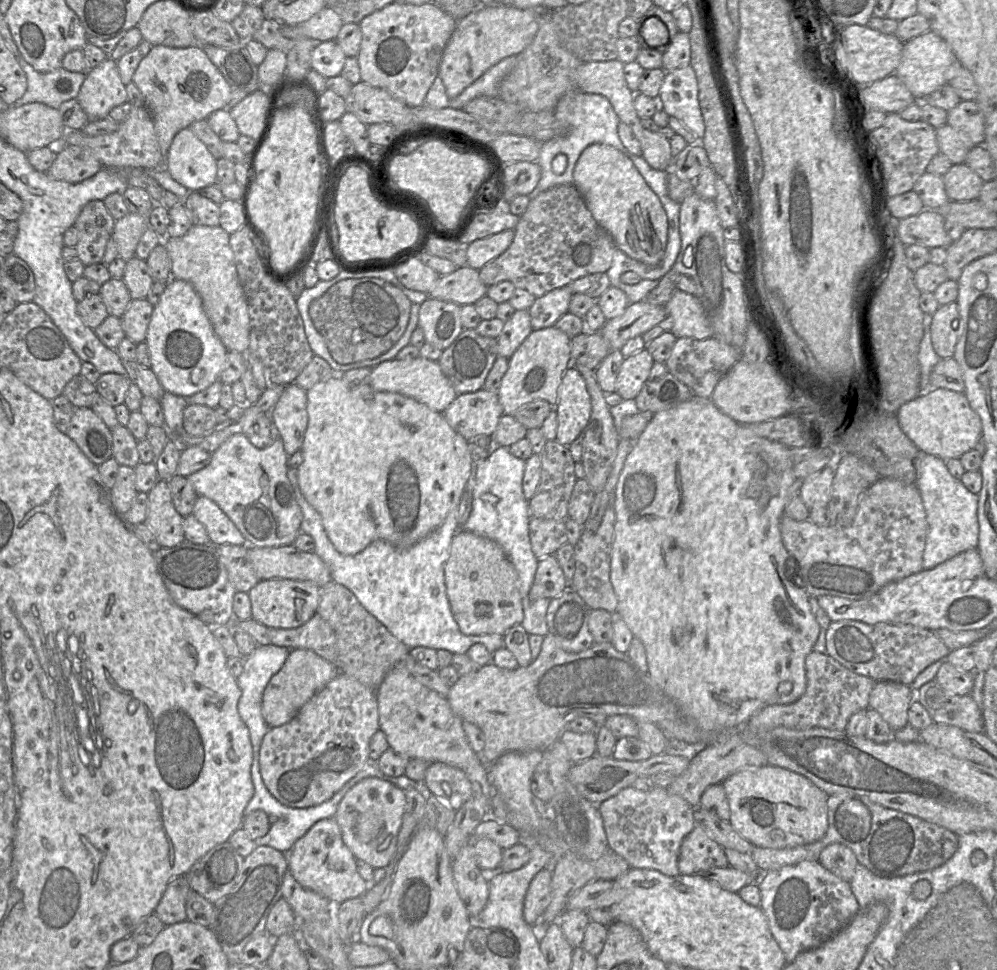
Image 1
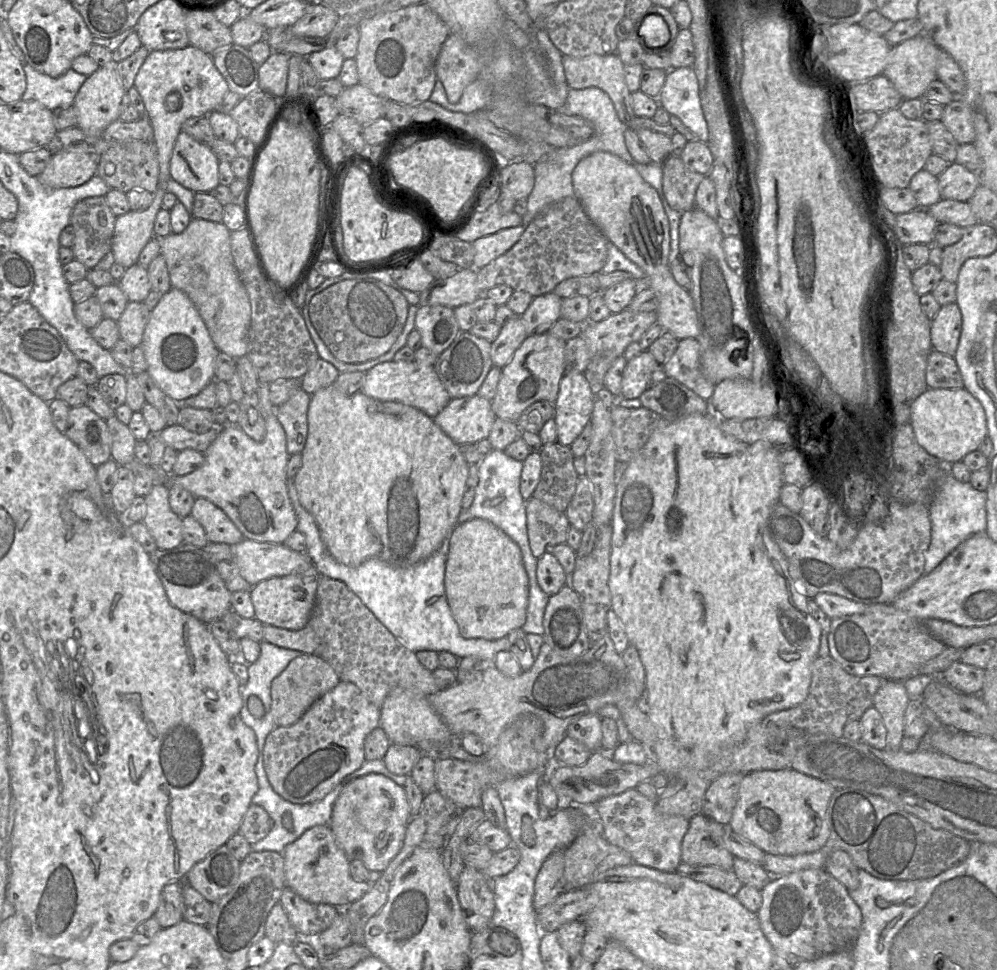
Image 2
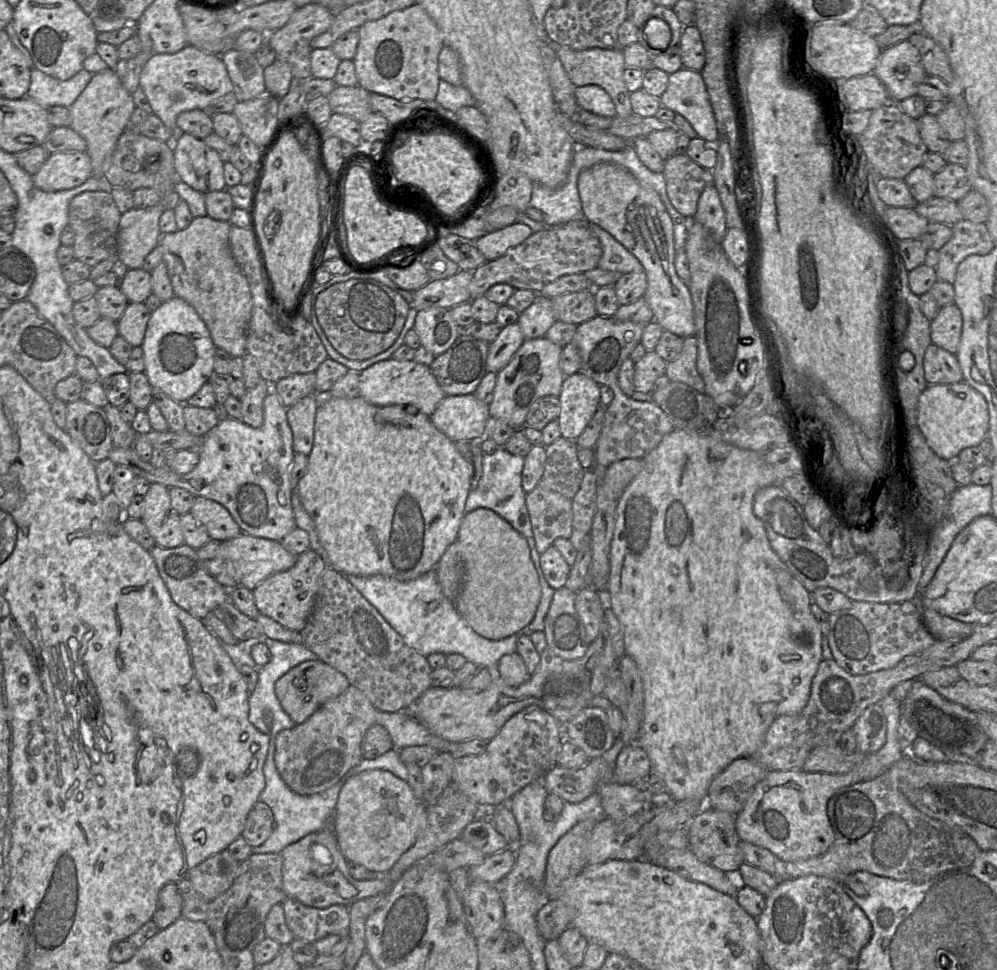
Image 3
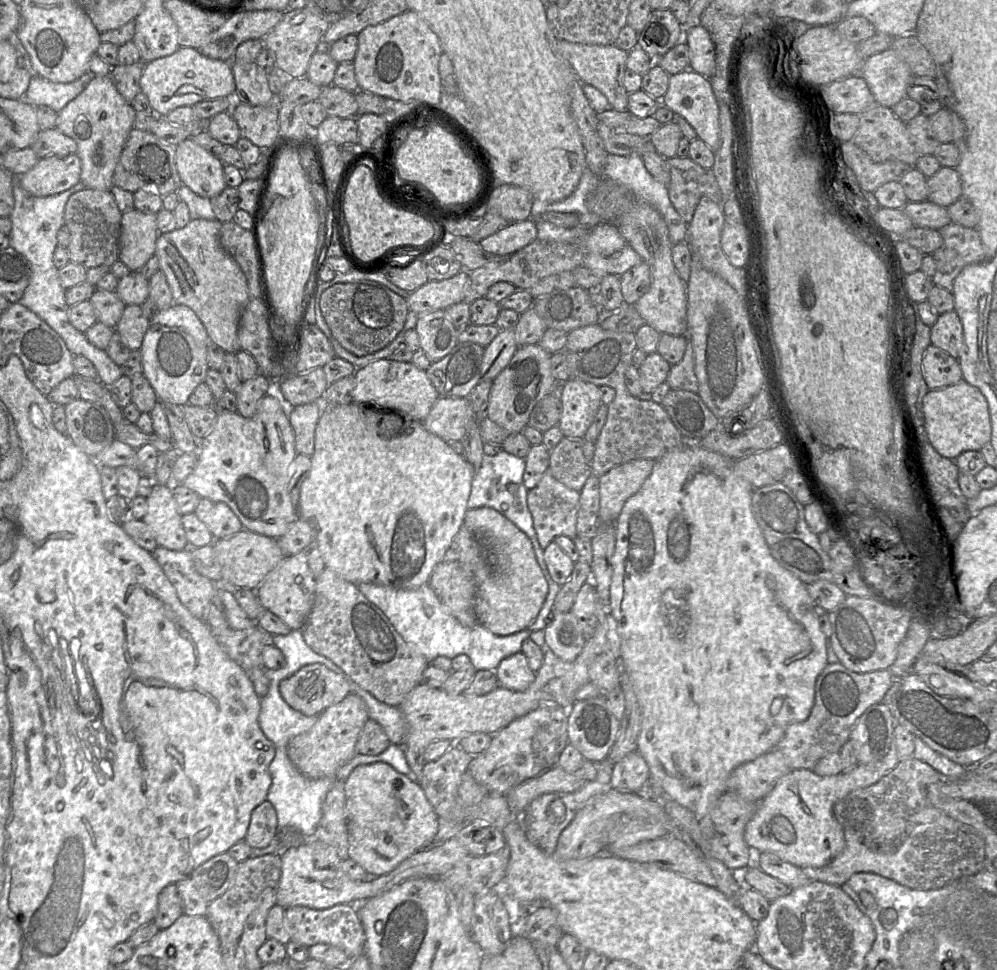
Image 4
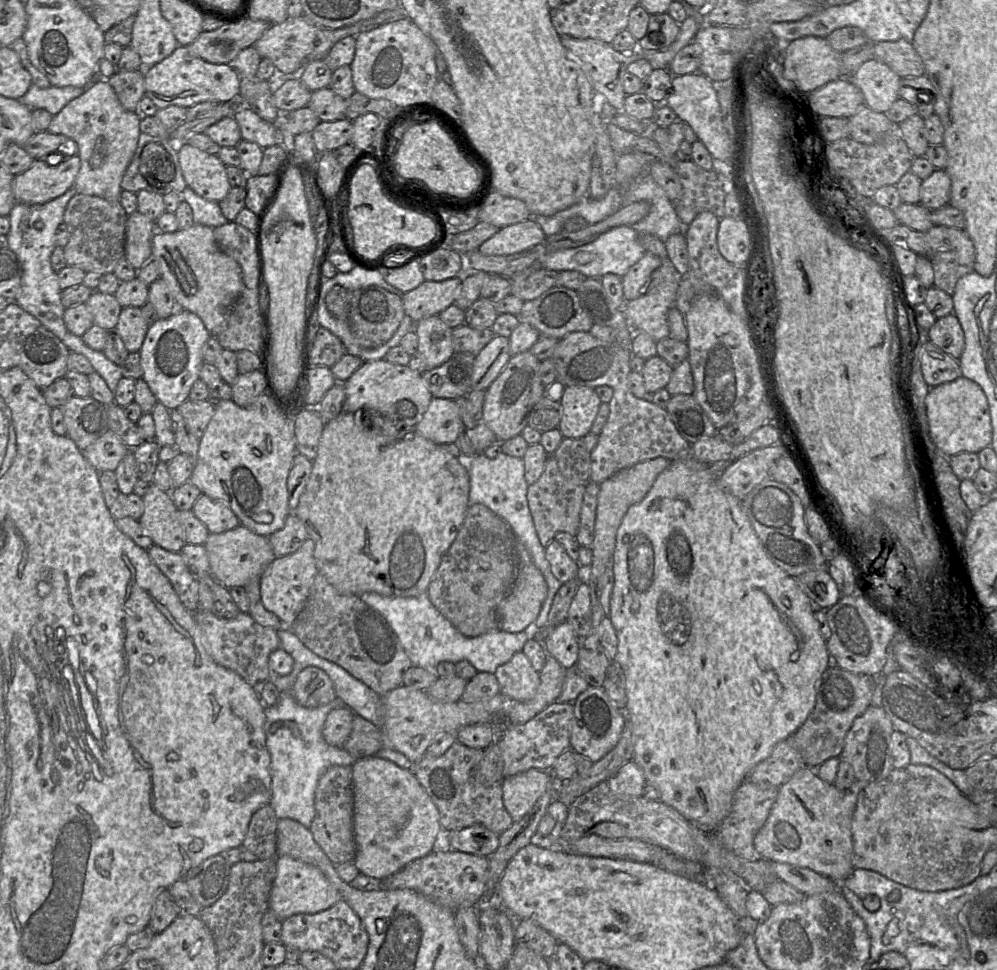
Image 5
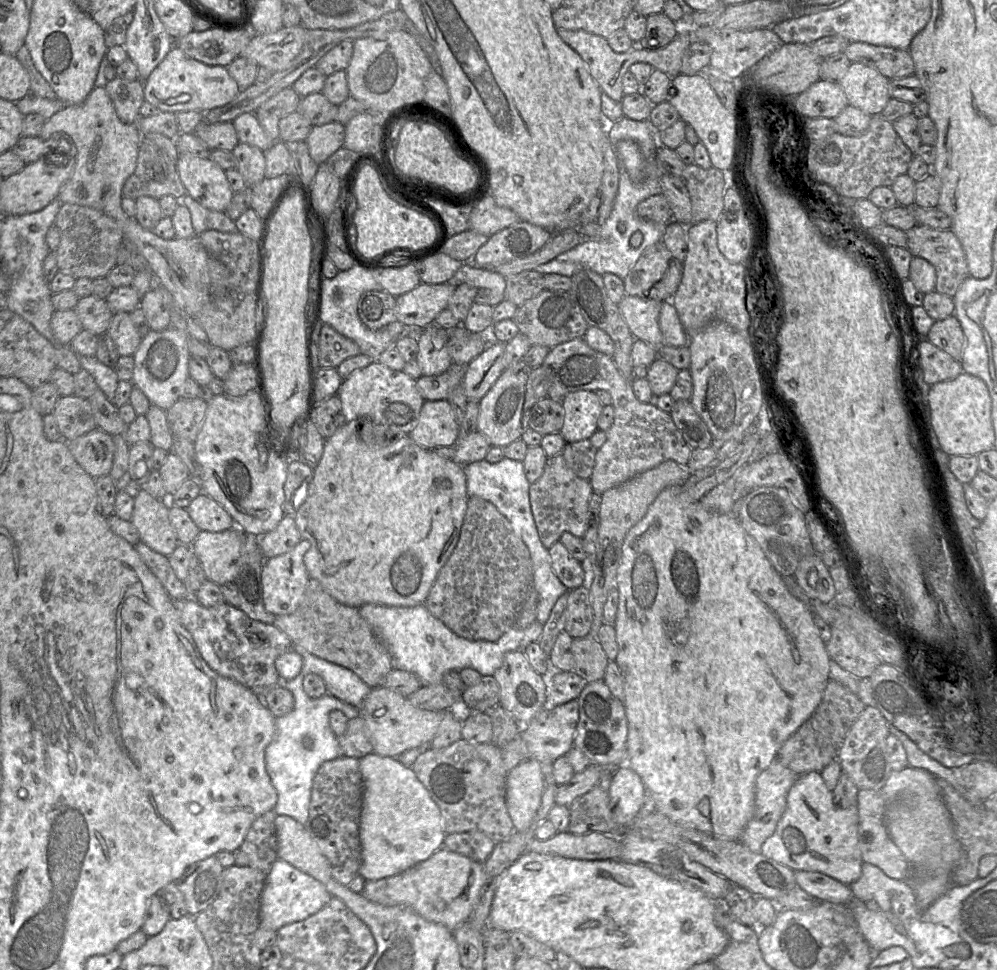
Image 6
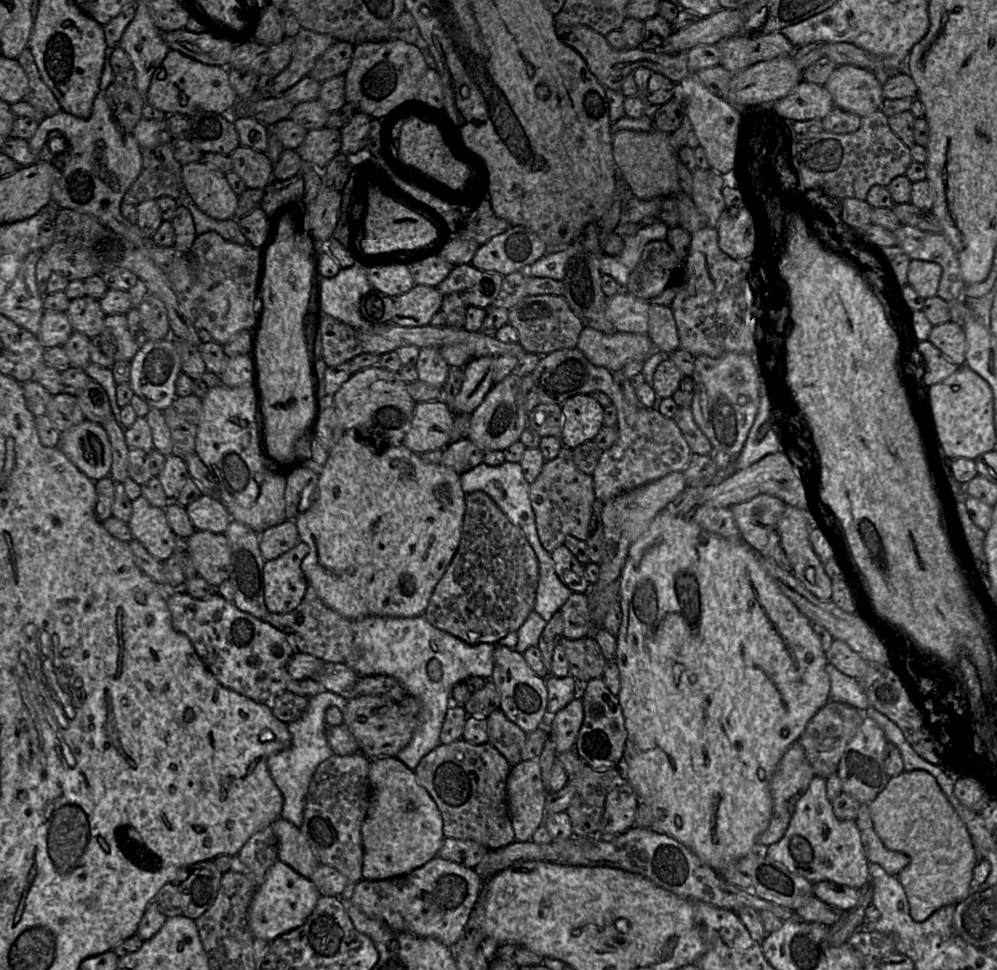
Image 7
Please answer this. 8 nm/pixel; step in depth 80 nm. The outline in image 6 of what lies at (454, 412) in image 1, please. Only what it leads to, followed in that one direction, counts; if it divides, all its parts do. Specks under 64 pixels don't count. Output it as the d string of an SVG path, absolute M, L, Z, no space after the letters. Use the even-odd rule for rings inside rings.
M447 399L425 401L418 423L408 435L425 449L455 446L459 425Z

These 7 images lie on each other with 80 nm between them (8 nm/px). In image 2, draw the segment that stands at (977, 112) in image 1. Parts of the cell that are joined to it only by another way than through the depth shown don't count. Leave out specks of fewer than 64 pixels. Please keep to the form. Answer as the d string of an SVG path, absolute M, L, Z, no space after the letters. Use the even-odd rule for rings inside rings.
M954 99L944 106L940 120L953 135L958 144L973 144L976 138L974 121L969 106L960 99Z

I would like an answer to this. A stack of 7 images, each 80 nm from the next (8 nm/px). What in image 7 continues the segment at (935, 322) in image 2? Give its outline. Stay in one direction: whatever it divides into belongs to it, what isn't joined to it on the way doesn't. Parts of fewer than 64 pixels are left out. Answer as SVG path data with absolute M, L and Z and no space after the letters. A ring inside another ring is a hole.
M954 321L933 326L928 340L958 367L965 365L966 336Z

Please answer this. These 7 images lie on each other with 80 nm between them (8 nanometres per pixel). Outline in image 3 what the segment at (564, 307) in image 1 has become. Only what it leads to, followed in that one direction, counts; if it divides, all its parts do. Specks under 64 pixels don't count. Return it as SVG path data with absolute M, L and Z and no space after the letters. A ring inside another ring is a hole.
M537 294L534 302L520 313L517 322L527 340L544 337L555 321L551 298Z

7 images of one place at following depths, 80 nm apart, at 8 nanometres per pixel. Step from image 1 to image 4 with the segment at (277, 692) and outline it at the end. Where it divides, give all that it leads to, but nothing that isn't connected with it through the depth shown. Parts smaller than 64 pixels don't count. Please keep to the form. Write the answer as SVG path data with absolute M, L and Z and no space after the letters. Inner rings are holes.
M321 663L308 664L279 683L283 700L295 711L318 716L350 693L350 678Z

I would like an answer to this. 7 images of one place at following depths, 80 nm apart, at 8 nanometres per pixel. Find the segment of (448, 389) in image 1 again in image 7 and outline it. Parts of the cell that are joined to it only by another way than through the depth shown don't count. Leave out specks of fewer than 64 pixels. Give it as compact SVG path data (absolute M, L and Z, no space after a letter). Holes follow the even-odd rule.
M373 365L359 370L345 381L329 401L336 409L345 429L371 432L381 436L386 445L402 444L410 429L416 401L407 390L407 382L400 373Z

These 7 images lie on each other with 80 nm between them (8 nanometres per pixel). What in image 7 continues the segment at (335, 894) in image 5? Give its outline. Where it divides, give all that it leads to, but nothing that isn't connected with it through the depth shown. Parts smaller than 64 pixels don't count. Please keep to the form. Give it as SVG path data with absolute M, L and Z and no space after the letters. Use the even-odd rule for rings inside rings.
M277 860L267 871L264 881L258 885L257 890L250 903L248 912L248 923L254 938L272 942L280 935L302 926L314 910L320 894L313 882L290 866Z

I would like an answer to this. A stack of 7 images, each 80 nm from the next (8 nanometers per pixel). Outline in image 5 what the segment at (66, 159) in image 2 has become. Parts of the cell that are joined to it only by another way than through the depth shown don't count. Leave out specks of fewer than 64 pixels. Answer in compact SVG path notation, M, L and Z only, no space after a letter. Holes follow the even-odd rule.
M71 156L56 165L50 165L45 159L35 160L28 170L14 176L12 189L16 203L44 204L74 185L80 170L79 157Z

